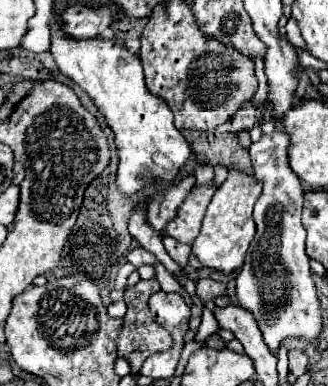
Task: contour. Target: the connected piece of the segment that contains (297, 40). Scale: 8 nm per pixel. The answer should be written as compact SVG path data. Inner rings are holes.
M290 17L288 19L285 29L286 29L286 33L287 33L286 37L288 38L288 41L292 45L294 47L306 50L306 43L305 43L304 39L302 38L298 23L296 22L296 20L293 17Z

